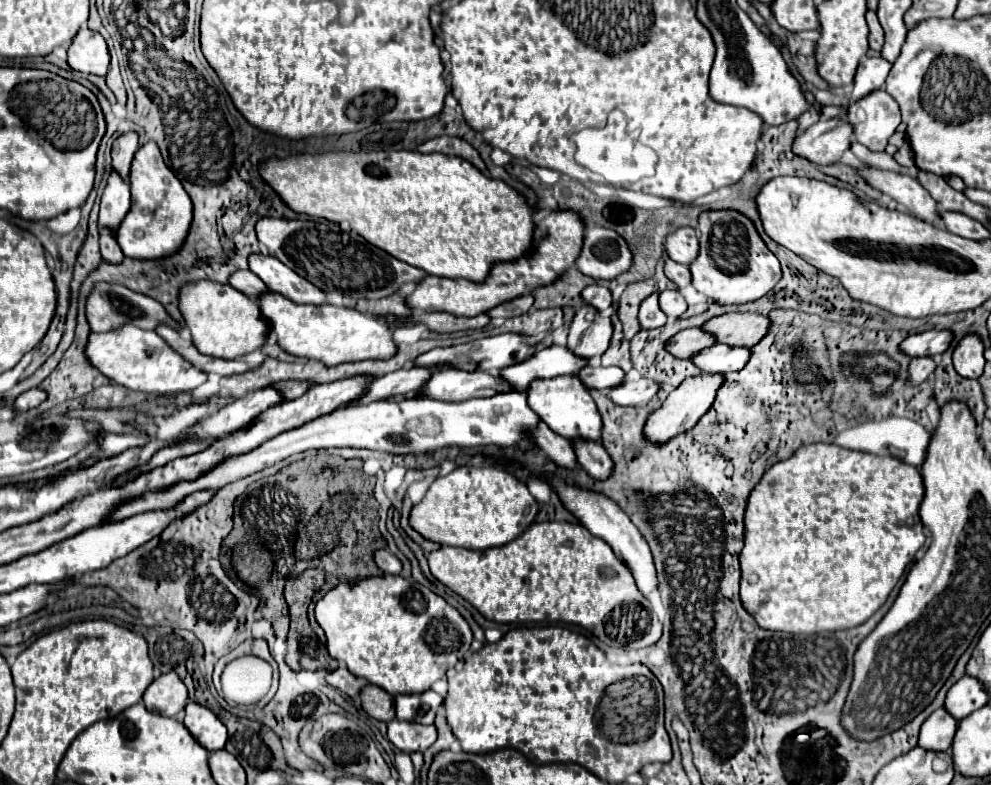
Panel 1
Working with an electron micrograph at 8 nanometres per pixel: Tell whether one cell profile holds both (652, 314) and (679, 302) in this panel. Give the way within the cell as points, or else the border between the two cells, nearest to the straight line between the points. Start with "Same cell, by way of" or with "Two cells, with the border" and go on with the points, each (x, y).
Two cells, with the border (658, 293), (658, 302), (661, 311), (663, 311), (663, 313), (667, 315), (668, 322)

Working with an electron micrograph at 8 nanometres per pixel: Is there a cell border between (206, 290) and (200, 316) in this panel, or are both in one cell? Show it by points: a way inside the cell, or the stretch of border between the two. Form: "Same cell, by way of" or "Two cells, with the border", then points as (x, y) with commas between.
Same cell, by way of (203, 318)

